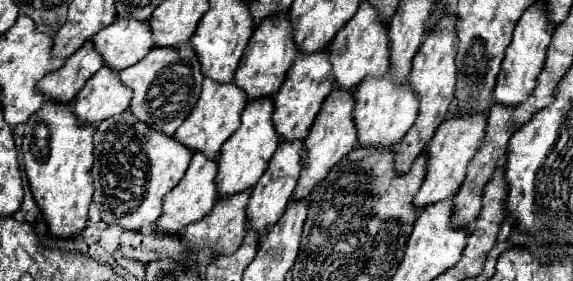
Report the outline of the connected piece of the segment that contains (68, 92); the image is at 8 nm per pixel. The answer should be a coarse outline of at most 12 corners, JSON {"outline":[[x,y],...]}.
{"outline":[[88,39],[40,79],[48,99],[72,101],[104,65]]}

